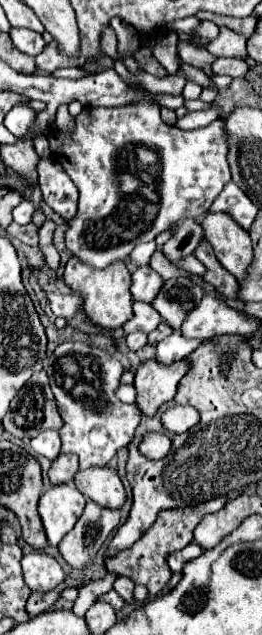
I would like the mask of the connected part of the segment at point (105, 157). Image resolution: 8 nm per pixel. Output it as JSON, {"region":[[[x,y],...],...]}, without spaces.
{"region":[[[139,102],[139,104],[131,104],[131,106],[117,106],[117,108],[83,108],[81,114],[75,118],[75,124],[77,124],[75,134],[67,136],[67,134],[55,132],[53,136],[49,136],[49,142],[51,142],[53,156],[61,162],[61,166],[65,168],[65,172],[71,176],[71,180],[75,182],[75,186],[79,190],[79,210],[77,210],[77,216],[73,218],[73,222],[69,224],[69,228],[67,228],[65,244],[71,250],[73,256],[77,256],[81,262],[91,264],[95,268],[107,268],[109,264],[113,264],[117,260],[125,260],[137,244],[151,242],[157,234],[165,232],[171,224],[175,224],[175,222],[179,222],[183,218],[195,218],[195,216],[207,214],[207,208],[211,206],[211,202],[219,196],[223,186],[231,180],[229,164],[227,164],[227,130],[223,128],[223,120],[221,118],[211,122],[205,128],[199,128],[199,130],[193,130],[193,132],[185,132],[185,130],[179,130],[177,126],[167,126],[161,120],[161,116],[159,116],[159,108],[157,106]]]}

